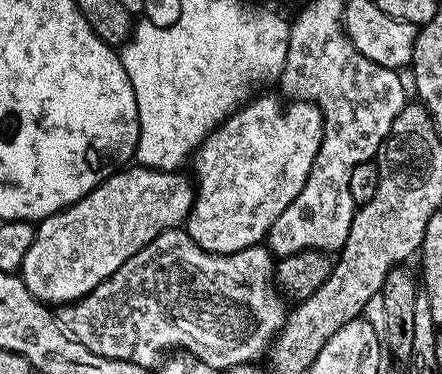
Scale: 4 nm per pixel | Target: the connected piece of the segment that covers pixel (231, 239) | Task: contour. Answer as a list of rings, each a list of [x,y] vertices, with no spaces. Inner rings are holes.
[[[271,95],[252,98],[220,123],[193,156],[197,178],[195,204],[187,214],[185,229],[203,251],[232,255],[241,249],[260,246],[281,213],[301,193],[323,140],[323,115],[310,101],[291,101],[283,108]]]

